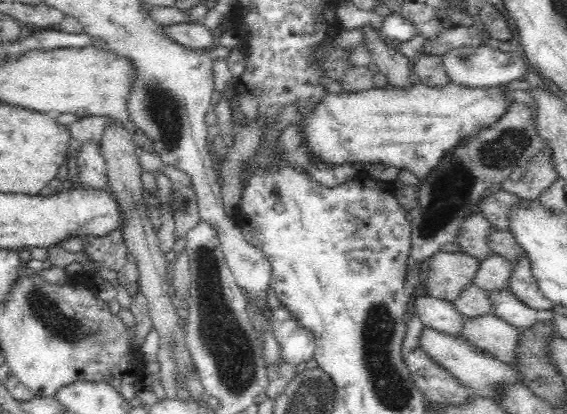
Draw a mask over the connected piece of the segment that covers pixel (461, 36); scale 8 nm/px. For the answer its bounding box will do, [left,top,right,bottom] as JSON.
[425,24,483,57]

